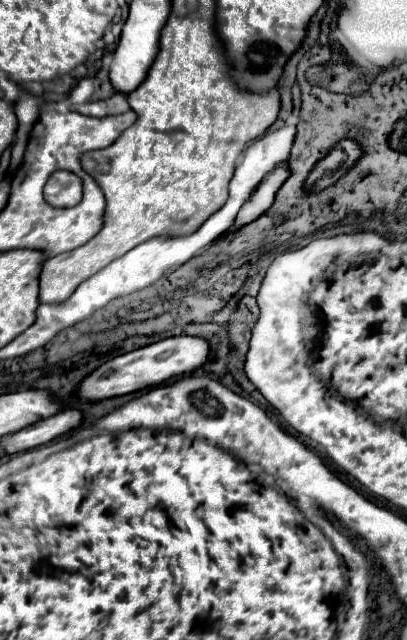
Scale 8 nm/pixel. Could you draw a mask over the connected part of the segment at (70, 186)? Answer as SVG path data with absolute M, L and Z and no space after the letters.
M53 172L45 186L45 200L53 208L71 208L81 200L81 178L73 172Z

